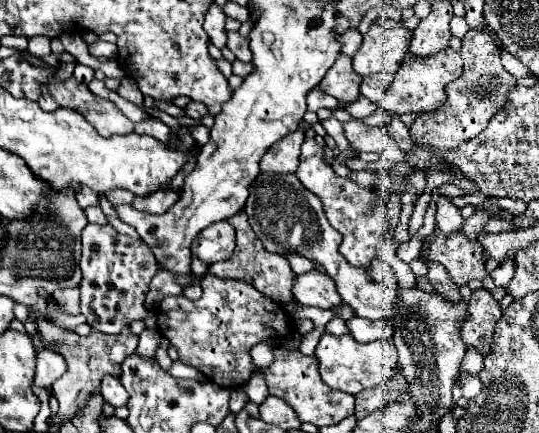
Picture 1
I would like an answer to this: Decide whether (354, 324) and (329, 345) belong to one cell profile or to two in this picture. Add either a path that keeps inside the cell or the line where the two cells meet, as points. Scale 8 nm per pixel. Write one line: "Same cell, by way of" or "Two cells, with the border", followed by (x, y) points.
Two cells, with the border (349, 334), (352, 335), (352, 337), (354, 337), (354, 339), (356, 339), (358, 343), (371, 343), (372, 341), (377, 340), (393, 342)

